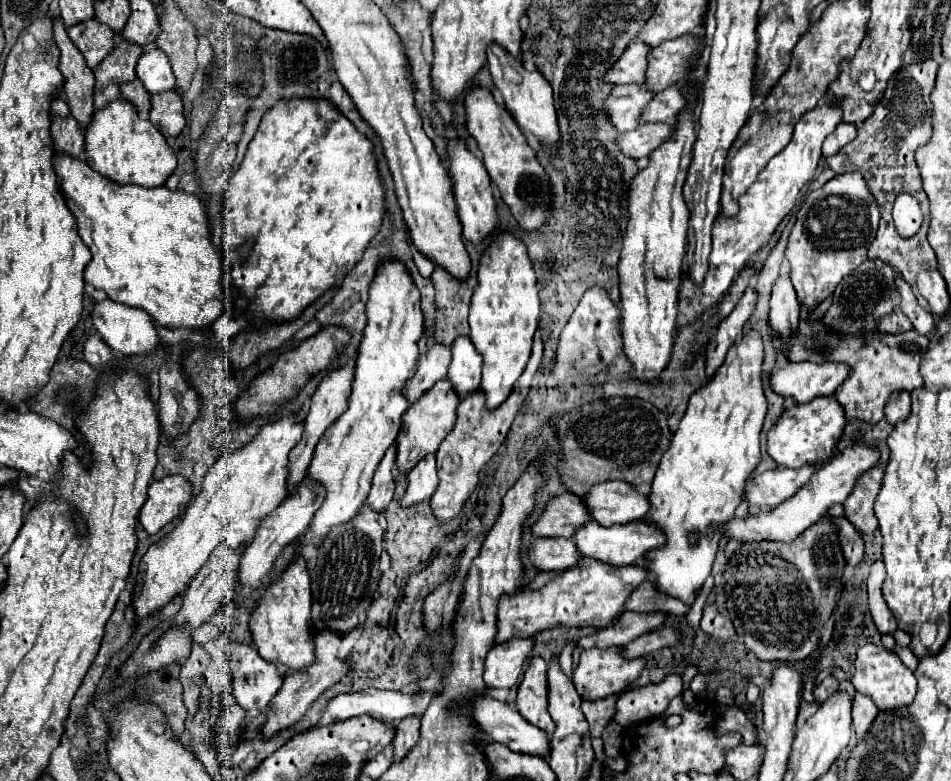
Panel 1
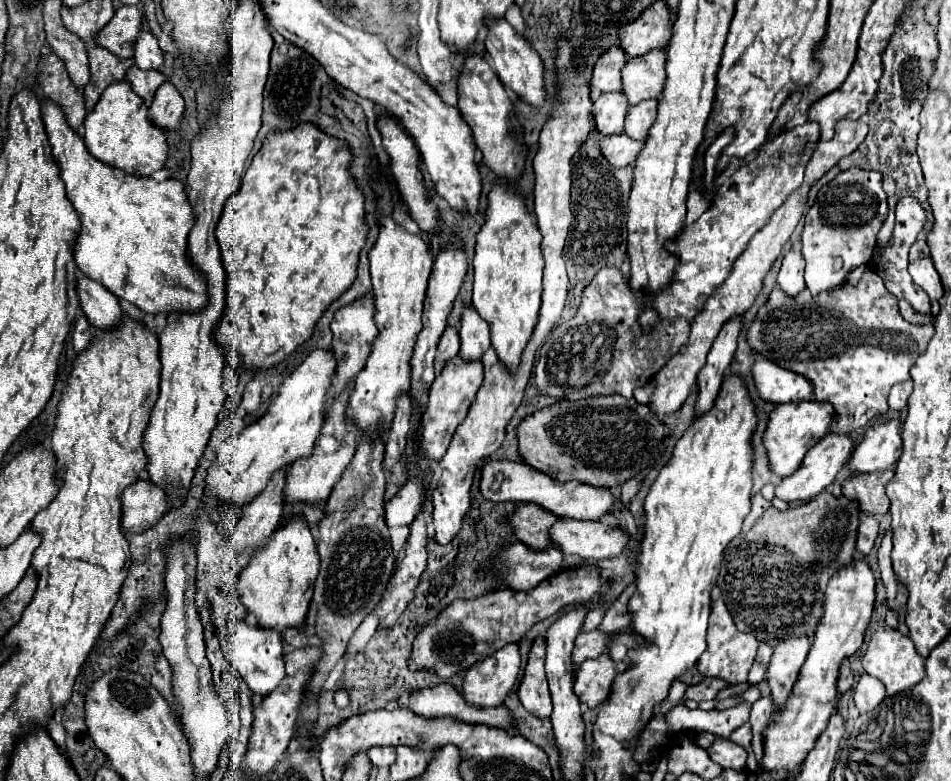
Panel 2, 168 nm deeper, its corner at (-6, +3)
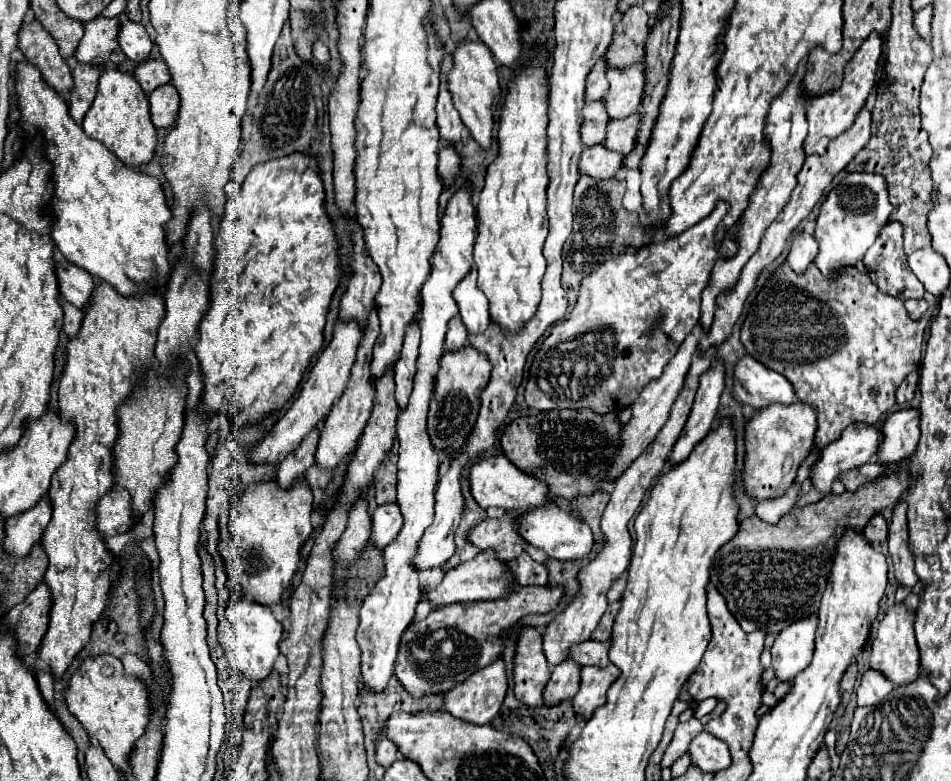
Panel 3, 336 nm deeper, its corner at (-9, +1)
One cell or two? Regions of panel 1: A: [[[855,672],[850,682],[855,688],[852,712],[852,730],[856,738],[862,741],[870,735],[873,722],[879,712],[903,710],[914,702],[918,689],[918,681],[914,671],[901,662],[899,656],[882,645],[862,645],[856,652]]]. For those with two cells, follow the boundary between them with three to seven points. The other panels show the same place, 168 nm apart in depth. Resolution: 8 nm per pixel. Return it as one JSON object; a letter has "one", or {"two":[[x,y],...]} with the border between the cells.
{"A":{"two":[[855,692],[866,694],[880,711]]}}

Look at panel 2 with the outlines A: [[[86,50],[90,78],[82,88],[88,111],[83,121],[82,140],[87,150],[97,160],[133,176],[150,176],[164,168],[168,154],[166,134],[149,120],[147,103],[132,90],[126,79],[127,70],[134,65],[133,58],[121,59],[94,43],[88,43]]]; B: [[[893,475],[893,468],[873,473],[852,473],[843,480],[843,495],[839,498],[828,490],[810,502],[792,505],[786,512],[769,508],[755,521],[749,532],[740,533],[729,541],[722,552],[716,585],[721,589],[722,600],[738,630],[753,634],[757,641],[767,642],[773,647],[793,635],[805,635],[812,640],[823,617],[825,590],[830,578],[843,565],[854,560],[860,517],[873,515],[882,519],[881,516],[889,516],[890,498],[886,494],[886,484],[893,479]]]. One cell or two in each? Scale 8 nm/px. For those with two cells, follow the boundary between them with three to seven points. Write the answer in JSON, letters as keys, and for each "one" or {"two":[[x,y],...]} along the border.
{"A":{"two":[[125,79],[112,82],[100,94],[92,108],[88,111]]},"B":{"two":[[843,495],[854,499],[858,503],[862,514]]}}

